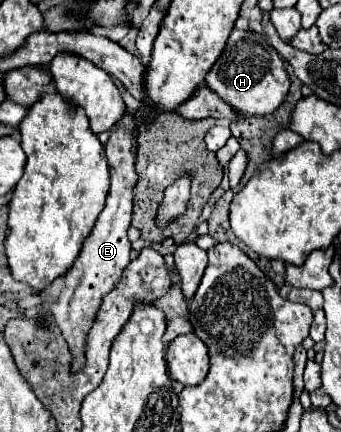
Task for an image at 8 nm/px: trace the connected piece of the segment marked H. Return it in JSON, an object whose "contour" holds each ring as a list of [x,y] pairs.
{"contour":[[[233,30],[221,56],[205,76],[205,86],[225,100],[241,116],[265,116],[275,112],[289,92],[289,76],[277,50],[265,36],[245,30]]]}

